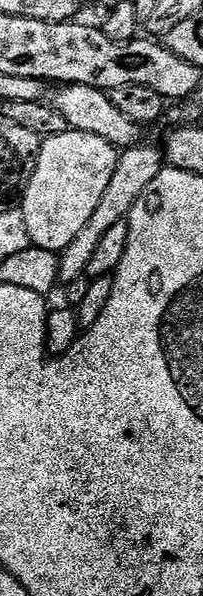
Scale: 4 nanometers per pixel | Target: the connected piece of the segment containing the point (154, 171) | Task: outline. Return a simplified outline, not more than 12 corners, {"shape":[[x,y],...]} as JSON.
{"shape":[[159,146],[125,147],[82,233],[59,252],[61,284],[85,278],[94,248],[164,170]]}

